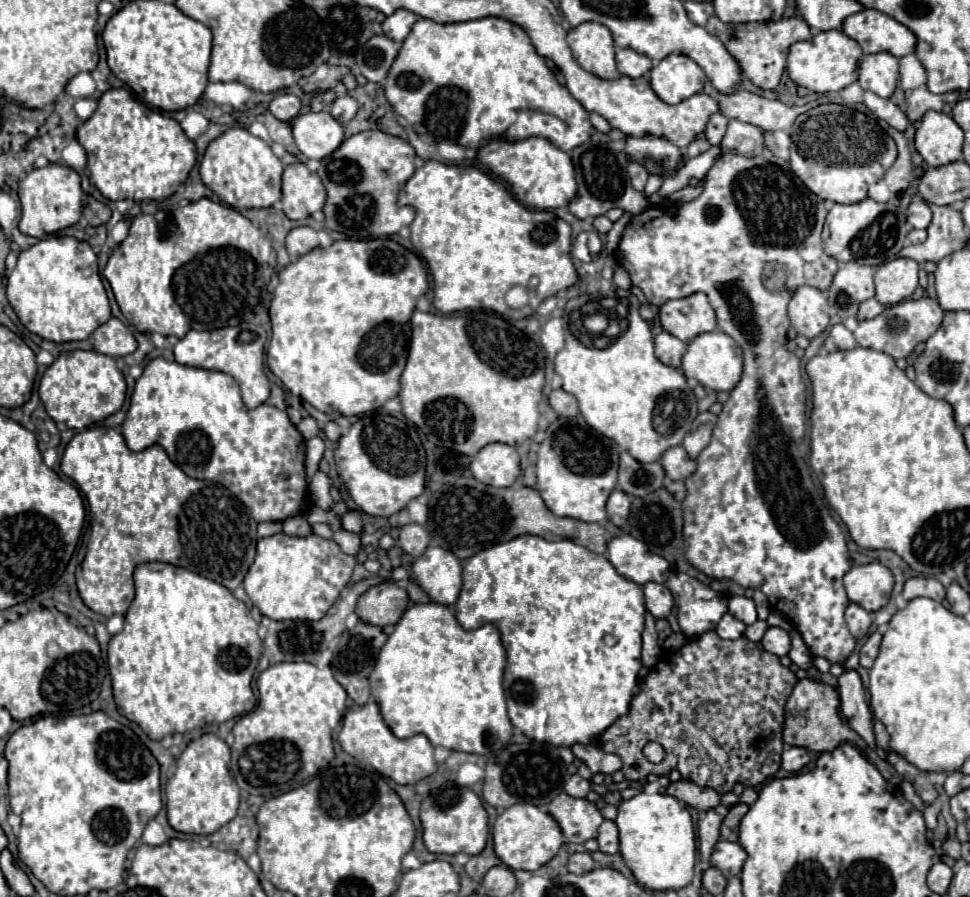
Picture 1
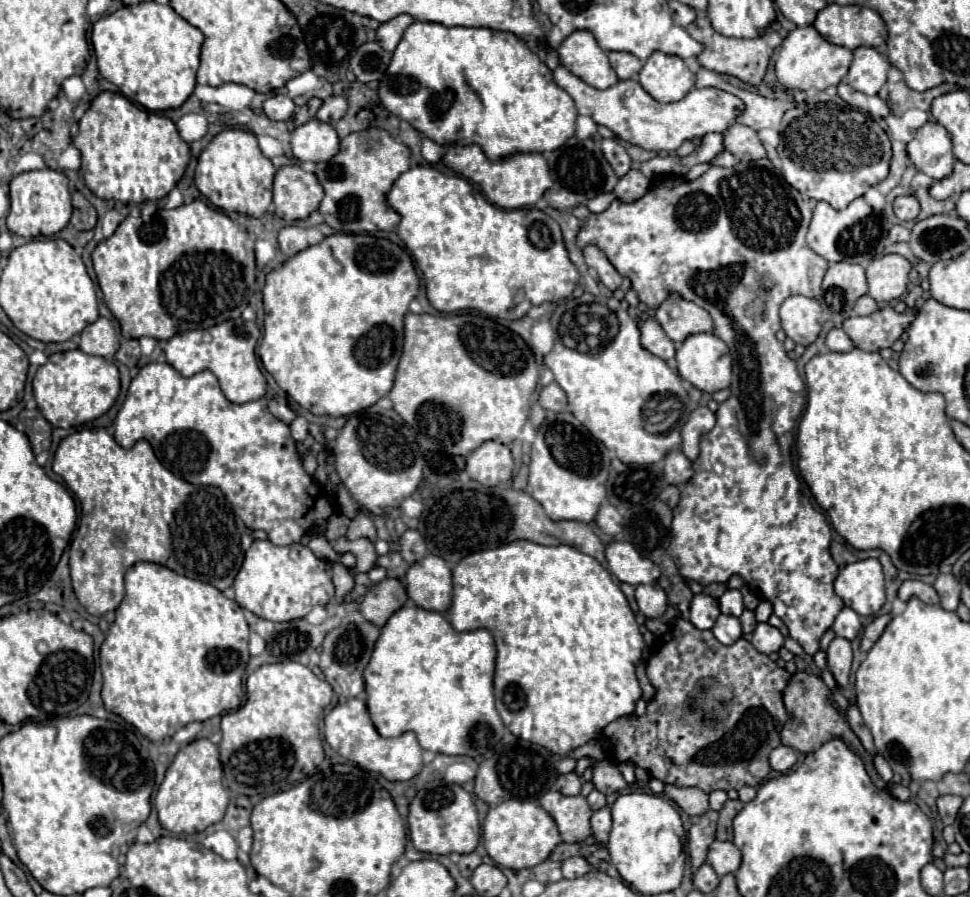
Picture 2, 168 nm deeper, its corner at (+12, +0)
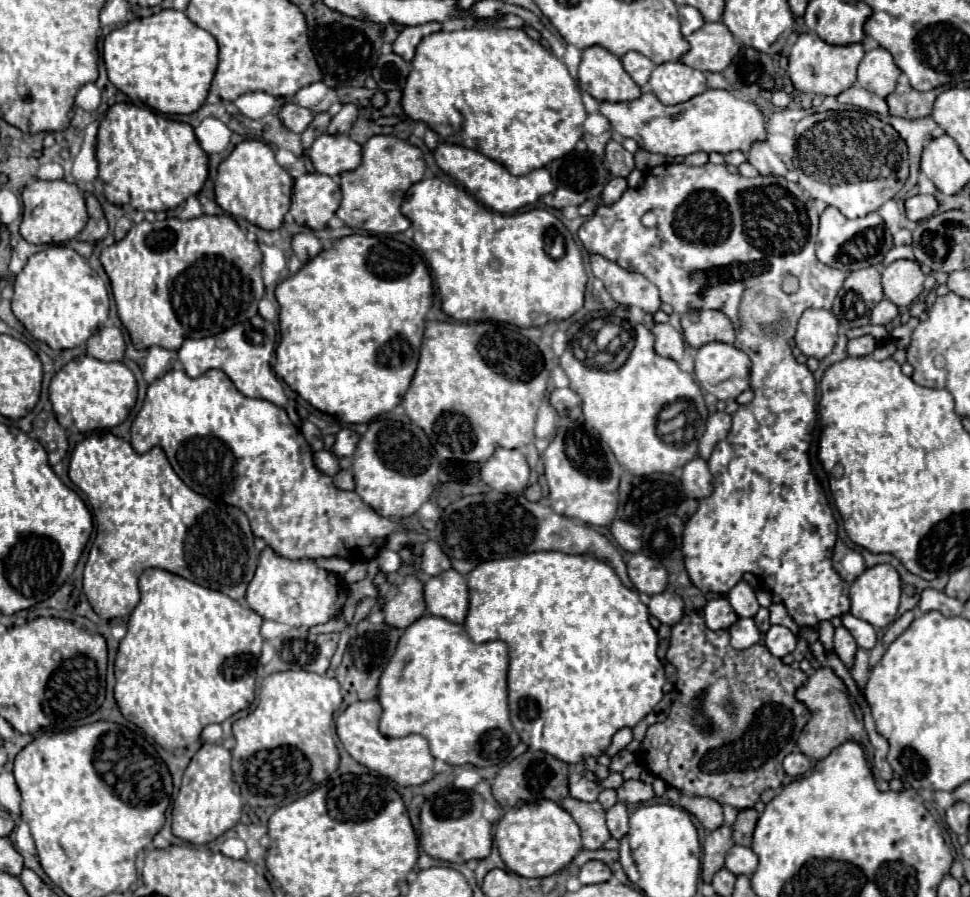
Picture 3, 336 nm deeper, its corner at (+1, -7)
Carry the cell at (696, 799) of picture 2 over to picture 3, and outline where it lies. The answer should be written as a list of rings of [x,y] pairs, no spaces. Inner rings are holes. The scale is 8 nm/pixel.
[[[668,788],[668,798],[674,802],[676,796],[676,804],[682,806],[684,810],[688,810],[690,814],[694,814],[702,826],[710,832],[716,830],[718,826],[724,824],[724,816],[722,816],[722,806],[718,802],[714,802],[712,798],[700,798],[700,796],[684,796],[674,788]]]

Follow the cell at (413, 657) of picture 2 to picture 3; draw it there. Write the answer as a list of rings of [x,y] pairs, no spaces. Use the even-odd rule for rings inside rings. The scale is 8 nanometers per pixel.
[[[430,614],[422,616],[404,630],[394,656],[380,676],[378,702],[384,710],[380,720],[380,732],[388,738],[420,734],[430,742],[432,756],[448,764],[472,764],[480,768],[502,764],[508,758],[510,750],[520,742],[508,716],[506,672],[508,646],[504,642],[494,640],[476,644],[466,634],[464,626]]]

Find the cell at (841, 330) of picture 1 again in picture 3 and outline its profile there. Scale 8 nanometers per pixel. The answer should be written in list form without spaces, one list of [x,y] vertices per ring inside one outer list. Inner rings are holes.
[[[860,336],[860,338],[848,340],[846,352],[848,352],[848,356],[866,356],[866,354],[872,354],[874,348],[876,348],[874,338],[870,338],[870,336]]]

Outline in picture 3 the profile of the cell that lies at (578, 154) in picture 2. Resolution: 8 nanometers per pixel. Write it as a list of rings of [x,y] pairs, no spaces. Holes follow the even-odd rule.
[[[574,150],[574,152],[570,152],[570,154],[566,154],[566,156],[550,162],[546,168],[548,168],[550,174],[552,174],[552,182],[556,184],[556,192],[554,192],[554,194],[546,194],[546,196],[542,198],[542,202],[544,202],[546,206],[558,208],[558,210],[562,210],[562,208],[566,208],[566,206],[580,206],[580,204],[584,204],[586,200],[598,202],[604,186],[606,186],[608,180],[612,178],[606,162],[600,160],[594,152],[588,152],[588,150],[586,150],[586,152]]]

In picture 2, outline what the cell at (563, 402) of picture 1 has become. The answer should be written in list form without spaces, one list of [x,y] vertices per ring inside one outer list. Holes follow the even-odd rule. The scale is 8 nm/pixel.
[[[551,383],[547,387],[541,389],[539,393],[539,405],[547,411],[567,411],[567,395],[565,391],[557,385],[557,383]]]

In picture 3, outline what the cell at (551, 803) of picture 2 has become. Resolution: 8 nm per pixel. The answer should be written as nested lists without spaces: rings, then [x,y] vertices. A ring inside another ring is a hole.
[[[566,796],[560,806],[574,818],[574,822],[580,828],[582,846],[586,850],[598,850],[602,844],[610,838],[610,832],[606,828],[606,812],[598,802],[582,802],[576,798]]]

